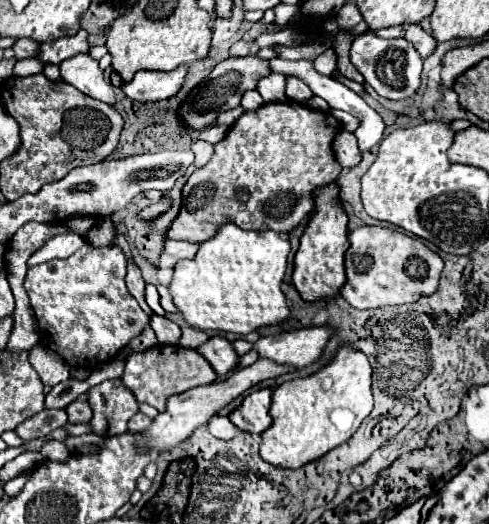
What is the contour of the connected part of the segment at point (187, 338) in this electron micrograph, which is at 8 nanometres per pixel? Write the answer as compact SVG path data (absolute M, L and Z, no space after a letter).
M184 327L184 329L182 329L182 335L180 335L180 339L178 339L178 345L180 345L180 347L194 349L194 347L202 345L206 339L208 339L208 335L206 335L204 331L192 329L192 327Z

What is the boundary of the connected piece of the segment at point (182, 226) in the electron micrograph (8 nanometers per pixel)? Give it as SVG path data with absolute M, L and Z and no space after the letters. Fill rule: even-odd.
M286 101L286 103L264 103L260 109L256 111L246 111L226 133L226 137L214 145L214 157L200 169L196 169L186 185L184 185L184 201L182 201L182 209L178 213L178 217L172 221L172 225L168 227L166 231L166 239L180 239L180 241L190 241L190 243L202 243L206 239L210 239L214 235L214 231L222 225L222 223L236 223L238 227L242 229L254 229L254 231L262 231L262 229L272 229L276 233L290 233L310 211L312 211L312 187L314 185L326 185L326 183L332 183L338 179L342 167L338 165L334 153L332 153L332 139L340 133L340 123L332 117L332 115L326 115L326 113L320 113L320 111L312 111L300 103L292 103L292 101Z

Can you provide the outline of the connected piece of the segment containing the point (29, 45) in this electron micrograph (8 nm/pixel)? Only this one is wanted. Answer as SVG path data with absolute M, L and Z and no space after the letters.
M18 39L14 43L14 57L16 59L26 59L26 57L34 57L38 51L38 43L30 41L30 39Z

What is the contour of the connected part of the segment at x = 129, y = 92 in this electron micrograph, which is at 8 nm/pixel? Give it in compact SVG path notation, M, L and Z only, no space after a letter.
M178 67L174 71L162 73L162 71L138 71L132 81L124 83L120 89L124 95L132 101L150 103L150 101L162 101L178 93L178 89L184 83L188 67Z

